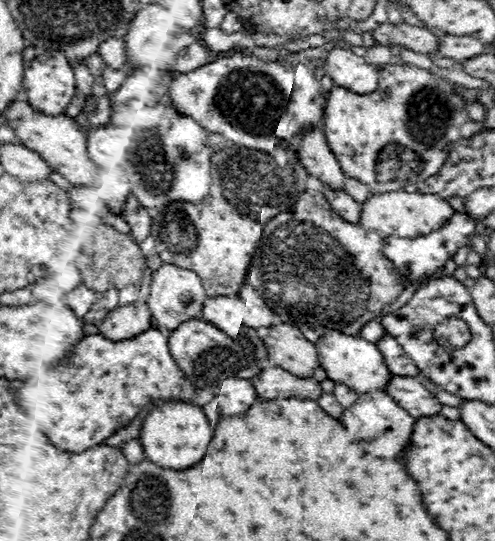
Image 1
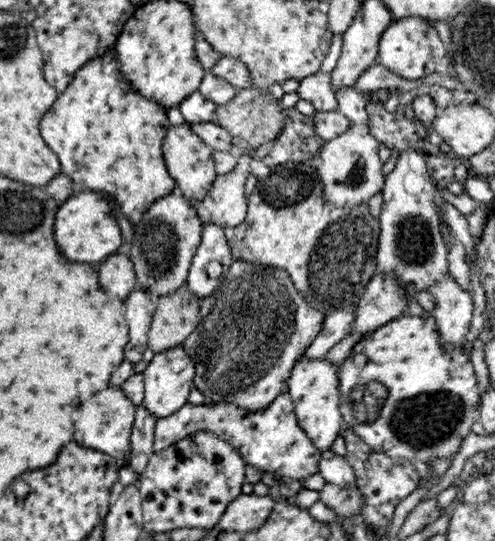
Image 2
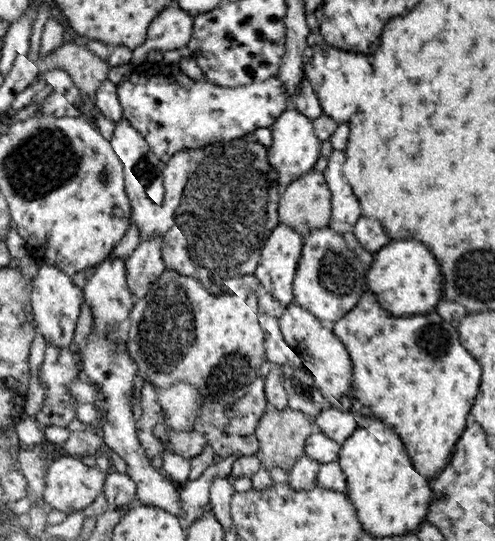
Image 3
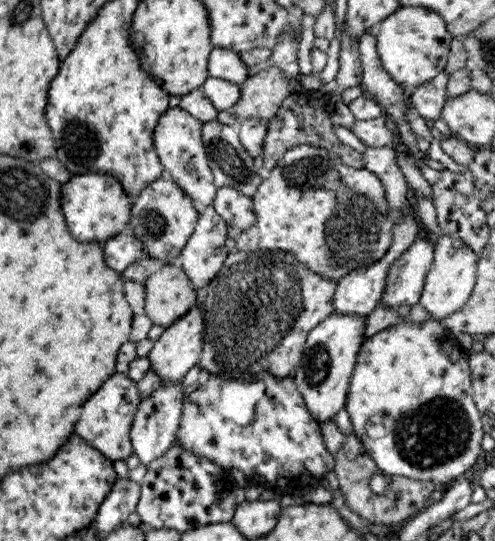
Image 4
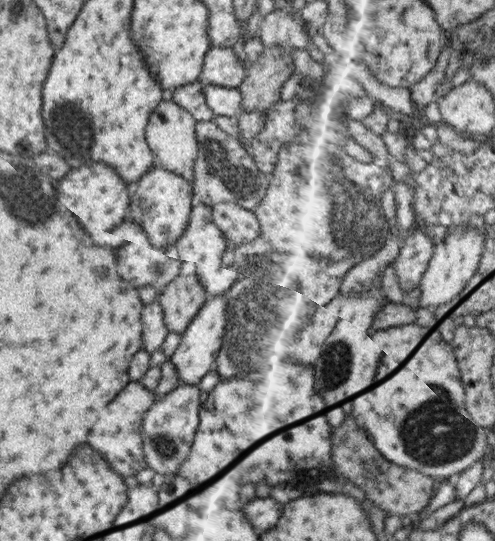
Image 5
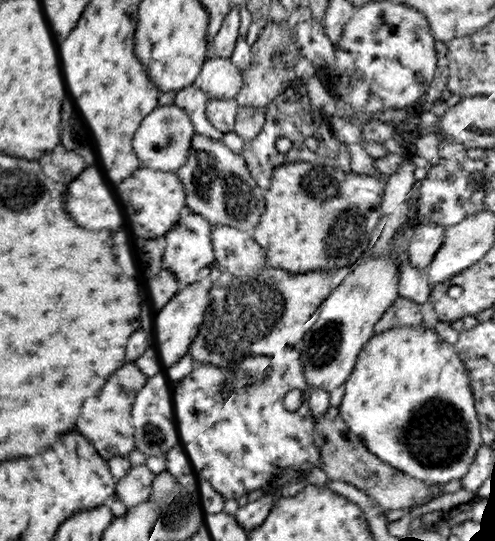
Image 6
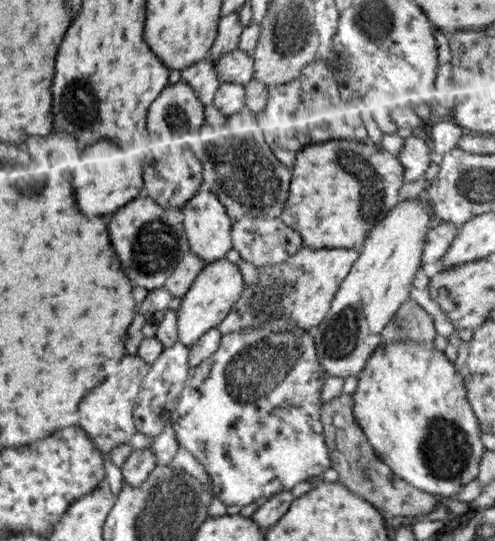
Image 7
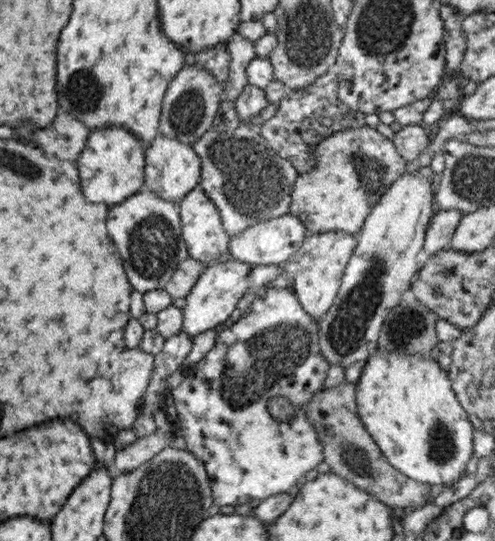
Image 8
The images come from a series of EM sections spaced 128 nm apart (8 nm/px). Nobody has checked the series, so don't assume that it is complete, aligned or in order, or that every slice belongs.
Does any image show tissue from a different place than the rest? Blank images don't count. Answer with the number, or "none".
none

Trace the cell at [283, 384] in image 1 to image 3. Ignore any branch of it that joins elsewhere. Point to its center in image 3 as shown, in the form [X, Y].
[346, 208]

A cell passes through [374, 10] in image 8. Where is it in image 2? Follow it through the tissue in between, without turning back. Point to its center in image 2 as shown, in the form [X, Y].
[409, 48]

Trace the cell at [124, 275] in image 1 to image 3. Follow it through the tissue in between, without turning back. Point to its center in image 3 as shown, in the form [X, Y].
[280, 436]

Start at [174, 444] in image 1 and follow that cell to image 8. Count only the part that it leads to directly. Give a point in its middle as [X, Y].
[112, 165]

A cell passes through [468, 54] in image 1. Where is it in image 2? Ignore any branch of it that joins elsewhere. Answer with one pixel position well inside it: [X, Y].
[492, 400]

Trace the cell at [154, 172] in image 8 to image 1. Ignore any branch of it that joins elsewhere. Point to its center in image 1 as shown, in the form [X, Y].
[213, 362]

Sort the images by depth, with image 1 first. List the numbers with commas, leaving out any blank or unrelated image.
1, 2, 3, 4, 5, 6, 7, 8

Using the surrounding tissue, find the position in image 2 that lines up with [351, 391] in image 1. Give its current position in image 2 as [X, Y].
[134, 395]

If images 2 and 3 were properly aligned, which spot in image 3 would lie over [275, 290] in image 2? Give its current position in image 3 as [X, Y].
[206, 252]

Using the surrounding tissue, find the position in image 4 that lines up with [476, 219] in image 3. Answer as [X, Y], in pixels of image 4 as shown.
[7, 256]

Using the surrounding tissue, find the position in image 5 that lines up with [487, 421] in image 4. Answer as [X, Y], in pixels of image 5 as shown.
[474, 405]

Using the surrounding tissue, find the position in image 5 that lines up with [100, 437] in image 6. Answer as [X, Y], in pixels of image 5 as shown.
[110, 448]

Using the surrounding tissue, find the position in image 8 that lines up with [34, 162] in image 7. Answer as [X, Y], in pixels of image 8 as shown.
[40, 153]

